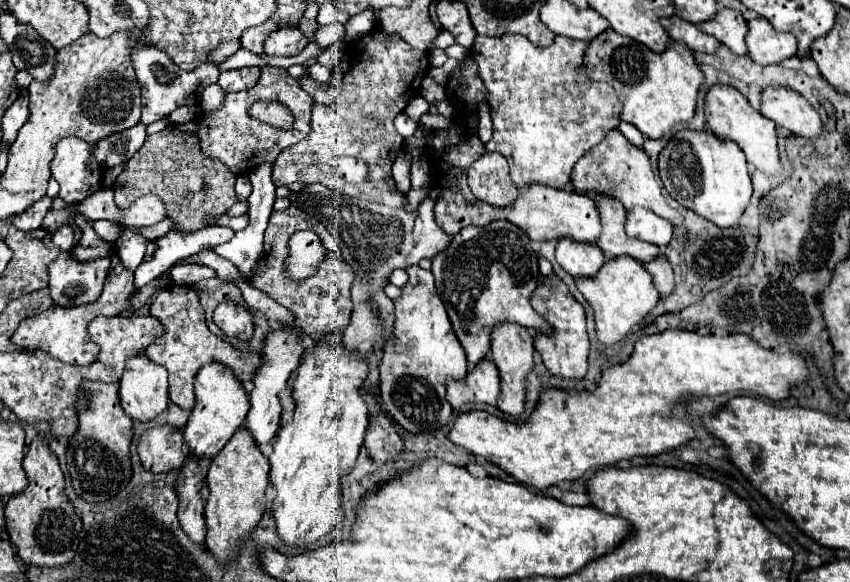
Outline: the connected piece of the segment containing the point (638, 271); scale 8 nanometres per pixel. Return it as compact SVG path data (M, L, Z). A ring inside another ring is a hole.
M617 256L605 262L595 276L575 278L579 292L585 296L595 316L595 332L599 342L615 344L619 342L635 324L639 324L659 302L659 292L653 286L651 274L643 270L643 264L629 256Z

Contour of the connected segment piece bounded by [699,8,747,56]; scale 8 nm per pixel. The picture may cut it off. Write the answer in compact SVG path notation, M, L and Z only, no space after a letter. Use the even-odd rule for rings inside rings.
M721 8L715 18L703 22L699 26L703 32L715 36L721 44L725 44L727 48L731 48L735 54L743 56L747 54L747 46L745 46L745 36L747 36L747 22L741 16L739 10L733 8Z

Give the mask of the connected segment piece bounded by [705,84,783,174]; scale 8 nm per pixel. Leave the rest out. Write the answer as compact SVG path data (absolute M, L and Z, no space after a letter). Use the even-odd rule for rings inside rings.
M713 84L709 88L709 92L705 94L705 120L713 134L733 138L739 144L739 148L745 152L747 162L753 168L759 168L765 174L781 174L783 172L779 154L777 154L775 124L769 118L765 118L761 112L757 112L737 88L729 86L729 84Z

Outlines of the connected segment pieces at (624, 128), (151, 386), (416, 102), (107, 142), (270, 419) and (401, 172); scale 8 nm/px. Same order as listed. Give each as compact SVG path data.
M621 122L621 124L619 124L619 130L621 130L621 132L623 132L635 146L641 146L643 140L645 140L643 134L641 134L633 124L629 124L629 122Z
M145 354L127 358L119 384L121 408L133 420L153 420L169 404L167 370Z
M415 96L415 98L409 102L407 110L405 110L405 114L407 114L409 118L413 118L415 122L419 122L419 118L421 118L425 112L429 112L429 104L427 104L427 100L421 98L421 96Z
M139 122L131 130L125 130L123 134L113 134L111 138L99 140L95 144L95 160L103 162L103 166L117 166L127 162L145 142L147 138L147 126Z
M287 326L283 328L275 328L267 334L265 338L265 346L261 350L261 366L257 368L255 376L253 376L253 390L249 394L251 400L251 410L247 414L245 420L245 428L251 432L251 436L255 438L255 442L261 446L269 440L275 438L277 430L279 430L279 420L281 420L281 400L279 400L279 392L283 388L287 388L287 380L291 376L291 372L295 370L295 366L299 366L303 354L303 336L297 330L291 330Z
M399 150L392 166L392 176L397 184L397 190L403 192L403 195L407 195L411 188L410 168L412 161L409 161L411 159L412 156L405 150L403 152Z

